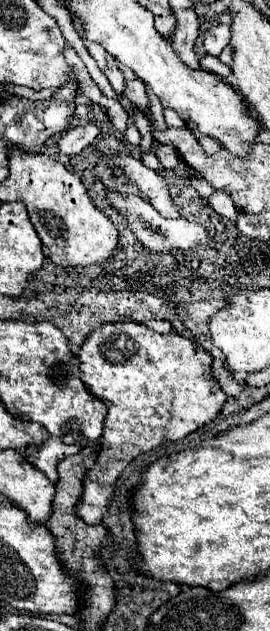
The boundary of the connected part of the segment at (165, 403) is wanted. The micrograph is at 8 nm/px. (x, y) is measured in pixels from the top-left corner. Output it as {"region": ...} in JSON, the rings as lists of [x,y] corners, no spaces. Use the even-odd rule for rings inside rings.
{"region":[[[137,322],[103,324],[85,338],[77,354],[81,362],[81,380],[87,384],[87,390],[107,406],[99,454],[95,464],[85,472],[83,496],[75,506],[75,514],[87,524],[101,524],[113,494],[115,480],[137,454],[161,446],[169,440],[185,438],[203,424],[211,422],[219,414],[219,408],[223,408],[223,392],[219,392],[219,384],[215,384],[215,378],[211,376],[211,354],[197,348],[197,344],[177,332],[159,334]]]}

